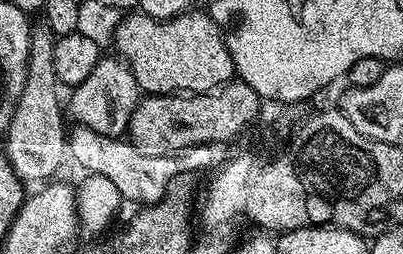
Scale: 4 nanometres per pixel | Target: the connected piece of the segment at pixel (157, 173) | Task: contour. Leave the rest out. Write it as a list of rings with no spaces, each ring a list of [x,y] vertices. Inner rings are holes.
[[[75,124],[72,127],[67,135],[70,161],[75,161],[87,174],[105,176],[105,180],[110,180],[113,188],[117,188],[124,203],[136,202],[134,205],[139,208],[155,205],[167,195],[169,180],[173,180],[181,172],[178,157],[145,156],[145,152],[137,152],[130,141],[122,137],[110,138],[101,132],[93,132],[93,128],[88,126]]]

